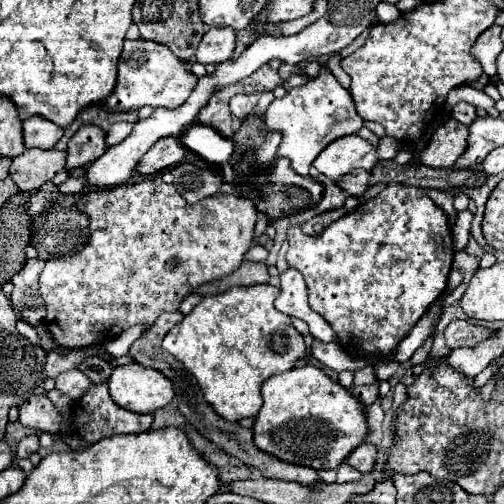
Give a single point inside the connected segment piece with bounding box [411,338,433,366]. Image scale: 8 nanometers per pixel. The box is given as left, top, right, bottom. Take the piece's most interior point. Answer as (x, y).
(420, 356)

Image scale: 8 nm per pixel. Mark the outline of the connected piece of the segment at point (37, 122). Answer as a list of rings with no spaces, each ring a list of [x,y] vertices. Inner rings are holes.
[[[31,116],[23,122],[23,142],[27,148],[51,150],[61,136],[63,136],[63,128],[51,124],[41,116]]]

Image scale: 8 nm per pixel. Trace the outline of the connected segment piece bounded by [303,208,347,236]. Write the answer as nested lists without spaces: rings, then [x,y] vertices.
[[[335,208],[335,210],[329,210],[329,212],[317,214],[317,216],[313,216],[309,222],[303,224],[303,232],[309,234],[309,236],[317,236],[317,234],[321,234],[331,222],[339,220],[341,216],[345,216],[345,212],[347,212],[345,208]]]

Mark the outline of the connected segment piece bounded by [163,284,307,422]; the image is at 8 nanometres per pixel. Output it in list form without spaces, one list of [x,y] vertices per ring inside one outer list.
[[[255,284],[247,288],[229,288],[227,292],[205,296],[193,310],[179,322],[163,340],[163,348],[173,354],[183,366],[197,378],[205,400],[229,422],[257,416],[261,408],[261,384],[277,374],[293,368],[297,360],[305,358],[307,346],[303,336],[293,328],[291,318],[277,312],[273,300],[279,296],[279,288],[271,284]]]

